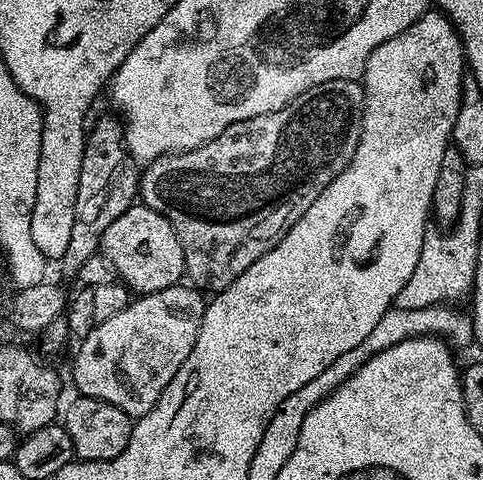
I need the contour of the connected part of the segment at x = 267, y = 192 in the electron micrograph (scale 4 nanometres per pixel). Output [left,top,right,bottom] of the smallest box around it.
[139,79,365,293]

